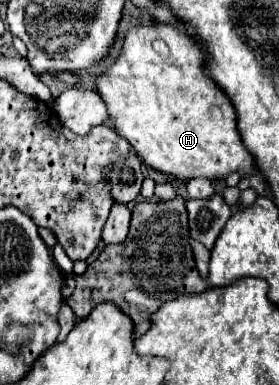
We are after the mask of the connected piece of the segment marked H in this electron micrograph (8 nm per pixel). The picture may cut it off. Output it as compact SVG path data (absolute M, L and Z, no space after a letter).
M168 23L134 25L124 37L122 51L114 65L96 77L96 89L108 107L116 133L132 145L148 167L176 179L224 179L224 175L232 171L238 171L242 177L256 173L252 155L238 135L236 111L230 99L204 73L202 51L184 31L168 27Z

